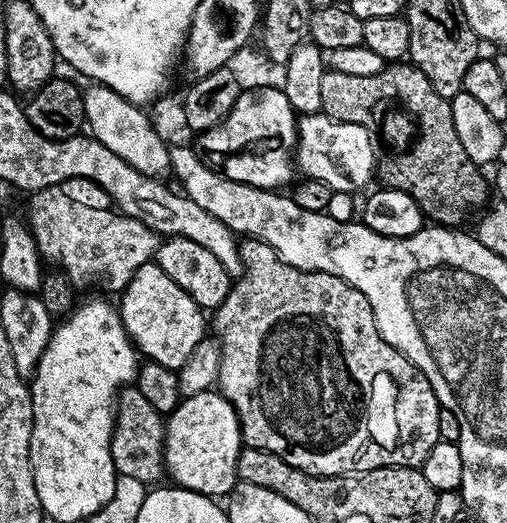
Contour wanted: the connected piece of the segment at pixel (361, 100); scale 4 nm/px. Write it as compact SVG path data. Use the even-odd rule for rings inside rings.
M411 62L389 63L370 78L354 78L354 74L325 71L322 90L324 91L323 112L330 118L344 123L361 124L364 120L376 118L378 100L380 100L380 108L384 108L386 102L396 96L408 102L408 106L418 114L420 120L449 120L452 117L449 97L438 94L430 78L426 78L426 74L422 74L422 70L418 70Z

